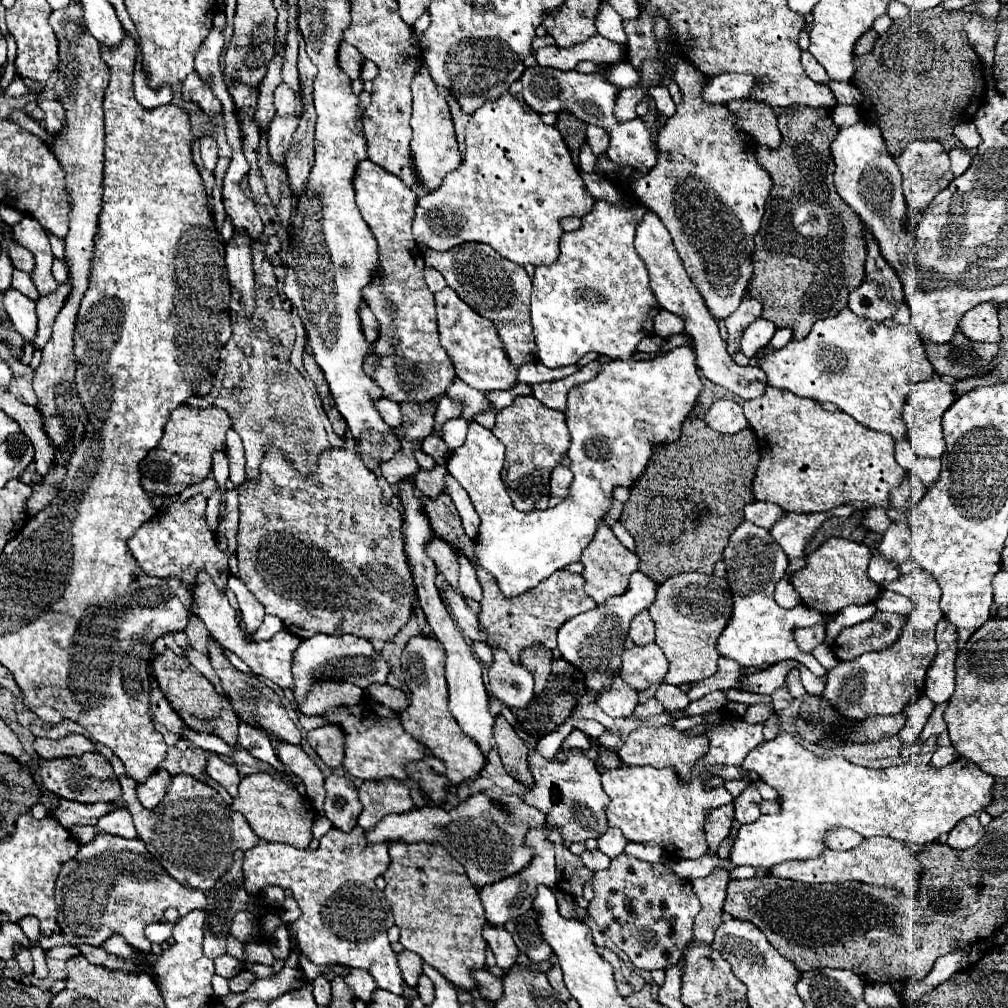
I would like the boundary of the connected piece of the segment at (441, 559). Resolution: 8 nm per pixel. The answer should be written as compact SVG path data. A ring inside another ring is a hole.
M433 536L427 542L427 556L435 562L437 570L445 576L445 580L459 592L459 586L457 586L457 570L459 570L459 564L457 564L453 546L447 544L447 542L443 542L443 540L439 540L437 536Z

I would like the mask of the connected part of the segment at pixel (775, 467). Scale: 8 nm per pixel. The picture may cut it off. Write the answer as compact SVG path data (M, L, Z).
M767 386L767 392L763 392L763 396L757 396L755 400L745 400L743 410L759 442L759 464L755 470L755 478L751 482L755 500L773 502L787 512L799 514L827 512L849 500L859 500L869 504L869 509L863 516L863 524L867 530L881 534L891 526L891 518L887 516L887 510L891 508L889 496L891 490L905 480L907 470L895 462L895 442L889 434L871 430L855 418L847 416L845 412L827 412L819 406L819 402L811 398L799 398L791 392L783 392L771 386Z

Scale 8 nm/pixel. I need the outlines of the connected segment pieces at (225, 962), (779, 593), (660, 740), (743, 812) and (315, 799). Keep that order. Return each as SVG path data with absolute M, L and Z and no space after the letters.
M223 954L219 958L215 958L215 973L221 975L224 978L232 978L243 970L243 966L229 954Z
M783 578L783 580L777 584L777 588L775 588L775 602L777 602L779 606L783 606L783 608L795 608L795 606L801 604L801 598L799 598L799 594L795 592L795 588Z
M659 726L659 728L639 728L629 734L625 740L623 748L619 750L619 758L623 756L623 762L627 764L649 764L653 768L663 768L663 766L673 766L677 768L677 774L687 780L691 776L691 768L695 762L707 752L707 738L705 736L687 736L683 732L677 732L669 726Z
M749 784L749 786L743 790L743 794L733 800L733 806L735 806L735 820L737 820L739 824L755 822L755 820L761 816L759 804L761 804L759 792L755 790L755 786Z
M279 742L277 752L279 752L281 762L285 762L289 766L289 770L305 782L307 796L311 796L311 804L315 806L317 812L323 814L323 802L325 802L323 772L317 768L317 764L309 758L309 754L301 746L291 746L291 744Z

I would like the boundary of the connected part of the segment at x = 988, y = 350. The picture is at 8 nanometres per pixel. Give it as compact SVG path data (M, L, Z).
M955 332L953 340L947 344L925 342L925 352L933 364L935 374L951 378L983 376L993 368L993 358L997 354L997 344L973 342L961 332Z

